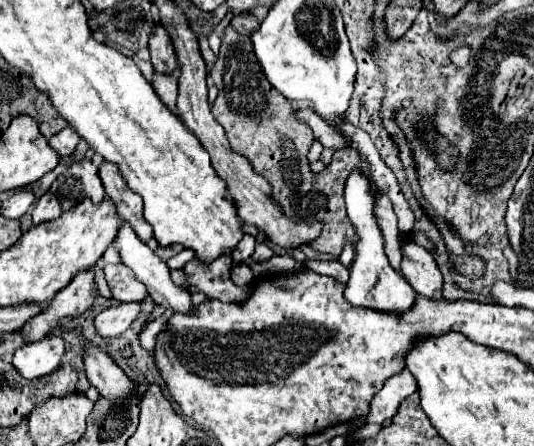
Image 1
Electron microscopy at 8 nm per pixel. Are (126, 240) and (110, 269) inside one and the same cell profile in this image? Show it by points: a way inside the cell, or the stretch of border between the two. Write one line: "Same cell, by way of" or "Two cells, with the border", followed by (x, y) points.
Two cells, with the border (122, 263), (125, 266), (128, 266), (132, 270), (132, 273), (135, 274), (135, 276), (139, 279), (139, 282), (142, 282), (147, 287), (148, 295)

